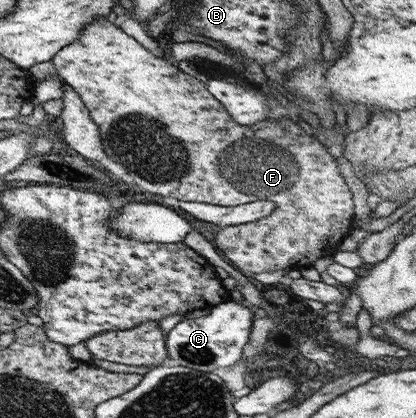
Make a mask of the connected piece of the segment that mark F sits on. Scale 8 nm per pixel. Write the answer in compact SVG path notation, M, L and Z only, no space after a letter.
M95 18L93 22L87 22L83 30L79 30L79 36L69 42L69 45L57 50L57 53L50 59L55 67L55 72L65 81L73 91L77 93L83 105L87 108L90 118L97 125L99 136L103 144L103 153L106 154L107 160L120 164L130 175L135 178L135 185L139 185L147 195L171 197L178 201L191 201L215 206L237 206L255 201L271 201L274 209L270 215L262 219L240 224L227 226L221 229L214 236L215 247L221 251L223 258L227 259L231 266L237 271L245 274L249 279L255 273L269 273L269 271L299 270L312 266L317 259L324 256L332 257L338 250L338 244L351 231L352 211L352 194L349 191L344 179L339 173L337 163L326 149L307 128L300 124L291 123L291 121L267 121L265 119L252 123L251 125L237 125L229 117L221 103L205 89L205 83L197 80L179 71L175 66L161 58L155 57L147 49L143 48L135 39L126 35L119 25L111 24L107 18Z

